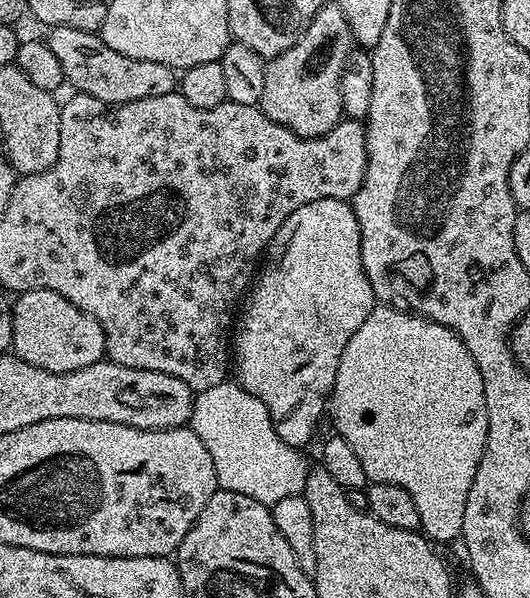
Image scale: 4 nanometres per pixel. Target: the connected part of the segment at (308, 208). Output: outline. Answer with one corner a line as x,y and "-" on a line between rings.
343,199
310,201
302,205
302,209
294,209
294,213
282,221
278,233
274,233
268,244
258,278
251,284
234,323
234,379
246,393
266,405
276,435
286,441
286,445
303,448
303,443
314,435
332,394
342,349
346,349
346,341
354,337
358,325
370,317
377,303
362,265
360,230
351,202

